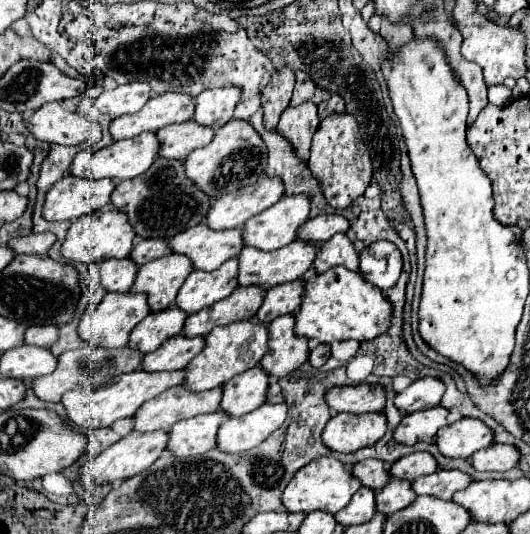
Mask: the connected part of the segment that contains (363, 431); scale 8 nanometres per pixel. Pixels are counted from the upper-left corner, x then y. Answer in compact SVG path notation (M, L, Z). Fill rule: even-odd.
M336 413L322 431L322 443L336 453L354 453L362 447L374 445L384 433L386 417L382 413Z

